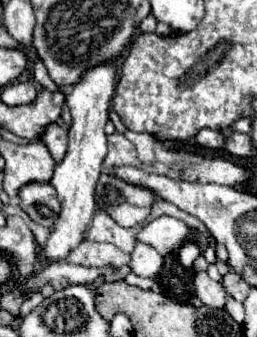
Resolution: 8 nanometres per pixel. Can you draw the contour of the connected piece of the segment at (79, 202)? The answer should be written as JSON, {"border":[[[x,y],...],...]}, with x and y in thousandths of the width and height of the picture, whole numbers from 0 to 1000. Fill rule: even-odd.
{"border":[[[424,181],[346,205],[323,223],[323,234],[276,258],[276,276],[261,282],[261,312],[284,341],[284,371],[268,383],[268,442],[253,454],[245,484],[214,496],[214,513],[198,531],[198,549],[222,561],[222,585],[245,608],[245,626],[198,680],[198,703],[183,709],[183,727],[167,733],[175,780],[253,769],[261,751],[315,721],[331,680],[354,644],[370,638],[370,555],[401,507],[401,472],[416,460],[416,401],[401,377],[416,359],[440,264],[447,264],[447,193]]]}

